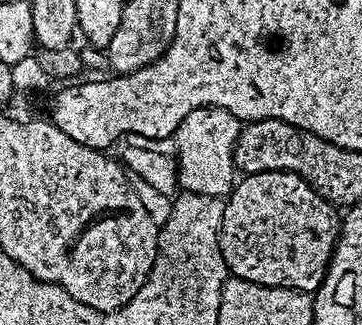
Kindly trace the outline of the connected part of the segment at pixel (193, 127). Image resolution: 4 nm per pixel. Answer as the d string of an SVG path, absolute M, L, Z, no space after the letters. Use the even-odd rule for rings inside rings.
M196 108L183 118L177 127L177 182L186 192L203 194L204 196L228 197L235 183L233 166L233 147L239 138L242 121L239 121L222 108Z

